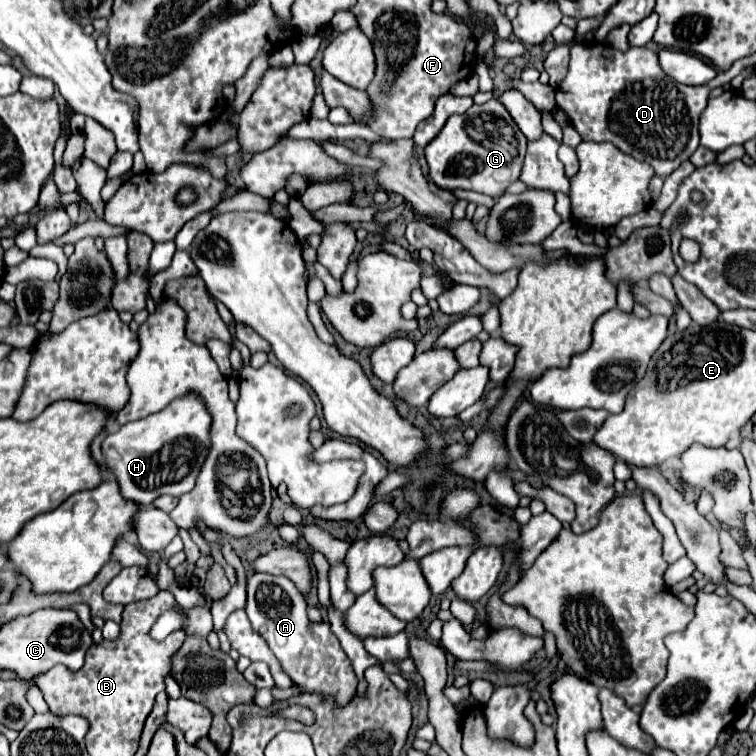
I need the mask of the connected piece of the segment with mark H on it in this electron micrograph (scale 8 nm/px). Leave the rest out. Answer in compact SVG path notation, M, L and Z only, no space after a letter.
M188 394L184 398L176 398L172 400L164 410L160 410L158 414L150 414L142 420L134 420L128 422L124 426L120 426L118 432L108 434L102 442L102 454L106 458L106 468L114 474L114 478L118 480L120 486L120 494L126 500L132 500L134 504L138 504L138 508L142 506L150 506L158 496L162 494L172 494L172 496L182 496L186 492L190 492L194 488L196 476L200 472L200 466L210 450L210 424L212 418L204 406L204 402L200 402L198 396Z

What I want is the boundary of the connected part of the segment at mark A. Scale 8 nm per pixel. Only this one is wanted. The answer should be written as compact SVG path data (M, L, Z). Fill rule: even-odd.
M254 572L248 578L246 614L252 628L280 660L280 666L290 676L292 684L302 686L302 692L332 696L336 708L342 708L342 704L348 704L356 696L358 678L338 638L332 634L330 624L314 624L308 620L306 600L286 576Z

